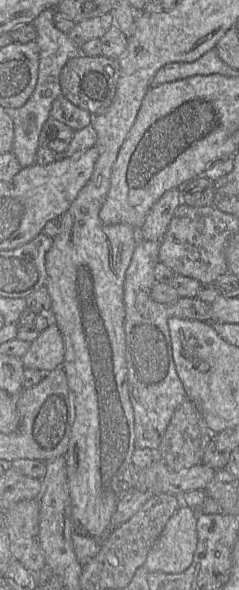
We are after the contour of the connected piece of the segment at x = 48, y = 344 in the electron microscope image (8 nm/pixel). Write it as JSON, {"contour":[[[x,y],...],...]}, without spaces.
{"contour":[[[55,322],[31,343],[27,353],[21,357],[25,369],[37,369],[49,373],[61,367],[65,354],[62,335]]]}

